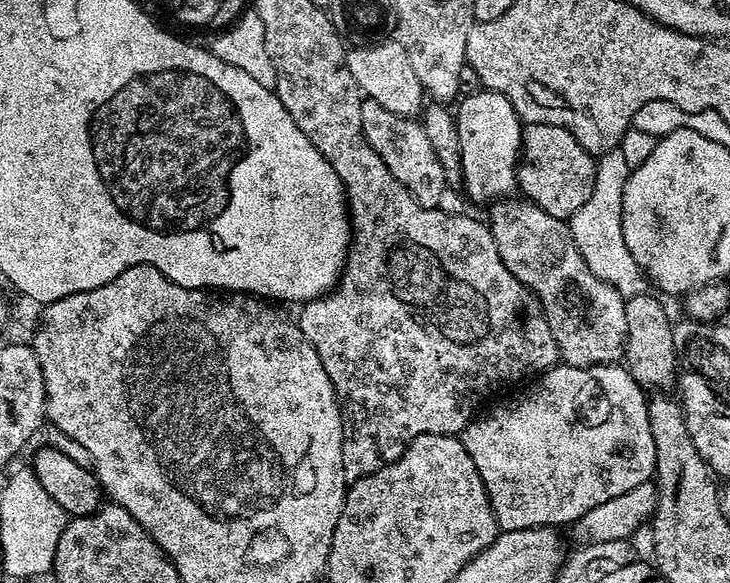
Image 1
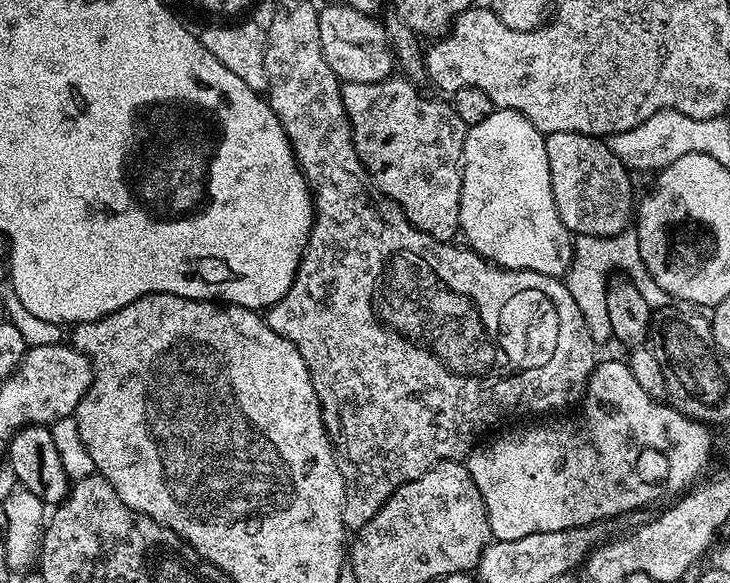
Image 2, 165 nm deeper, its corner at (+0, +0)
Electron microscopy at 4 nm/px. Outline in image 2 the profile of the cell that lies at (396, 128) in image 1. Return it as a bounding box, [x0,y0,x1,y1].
[340,78,469,242]

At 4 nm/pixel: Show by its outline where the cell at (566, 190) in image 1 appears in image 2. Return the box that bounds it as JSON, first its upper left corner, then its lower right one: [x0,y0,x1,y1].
[544,132,634,236]

